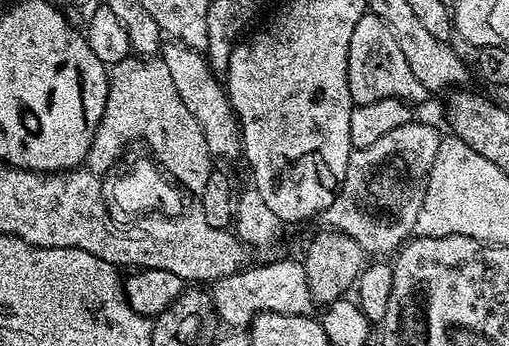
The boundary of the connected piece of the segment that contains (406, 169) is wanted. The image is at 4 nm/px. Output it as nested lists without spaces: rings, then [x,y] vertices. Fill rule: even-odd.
[[[414,119],[395,127],[371,147],[353,149],[345,165],[345,178],[340,178],[331,207],[323,214],[323,221],[329,224],[326,226],[351,235],[369,255],[392,254],[399,249],[413,233],[425,207],[425,188],[442,140],[435,126]]]

